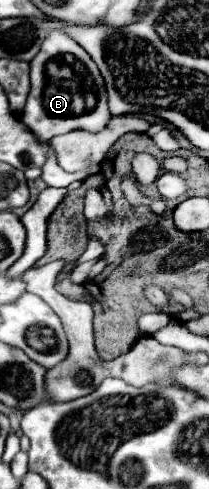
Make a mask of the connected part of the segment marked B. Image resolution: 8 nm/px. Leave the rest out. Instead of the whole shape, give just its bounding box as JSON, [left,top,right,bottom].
[19,32,109,144]

